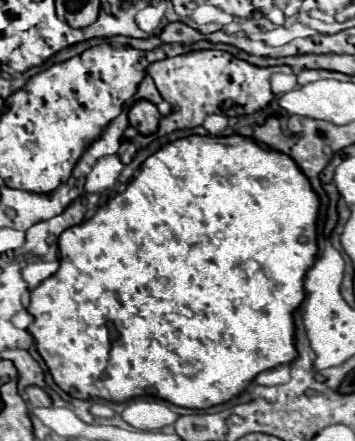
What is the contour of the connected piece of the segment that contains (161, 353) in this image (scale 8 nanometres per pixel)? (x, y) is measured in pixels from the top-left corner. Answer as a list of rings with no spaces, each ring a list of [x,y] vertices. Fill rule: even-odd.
[[[188,136],[178,138],[156,154],[152,154],[140,168],[138,176],[128,184],[122,194],[110,198],[96,210],[90,220],[64,230],[58,238],[60,268],[56,274],[40,282],[30,292],[30,304],[26,306],[34,322],[28,332],[34,336],[40,356],[44,358],[54,382],[74,398],[104,398],[112,402],[126,402],[140,390],[154,388],[156,396],[182,408],[206,410],[210,406],[228,402],[246,390],[256,374],[290,364],[294,360],[294,318],[292,312],[304,300],[304,276],[310,264],[316,260],[316,218],[318,218],[318,196],[298,166],[282,152],[274,152],[246,136]],[[118,346],[116,366],[112,364],[112,352]]]

